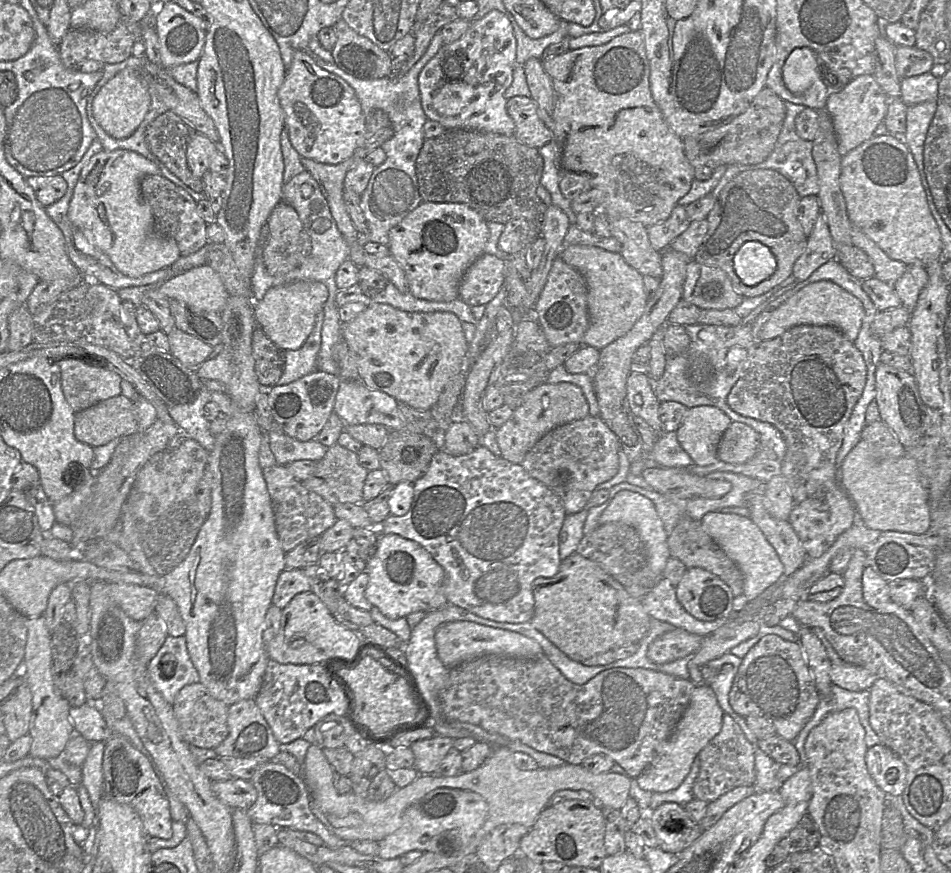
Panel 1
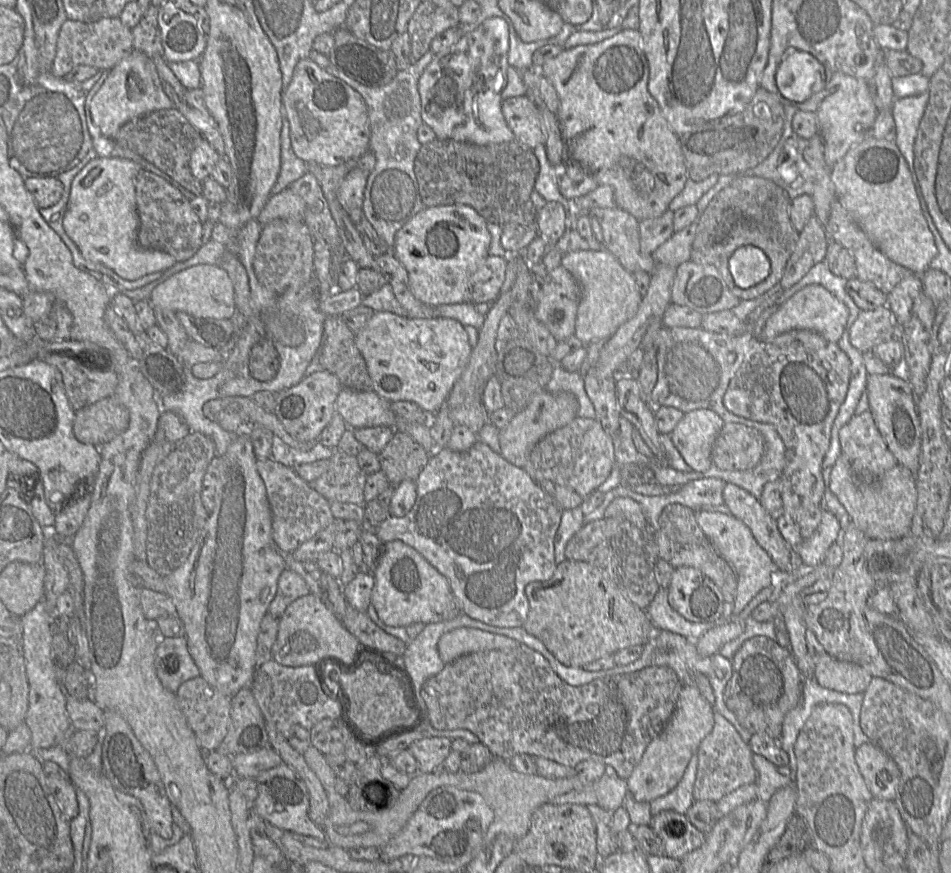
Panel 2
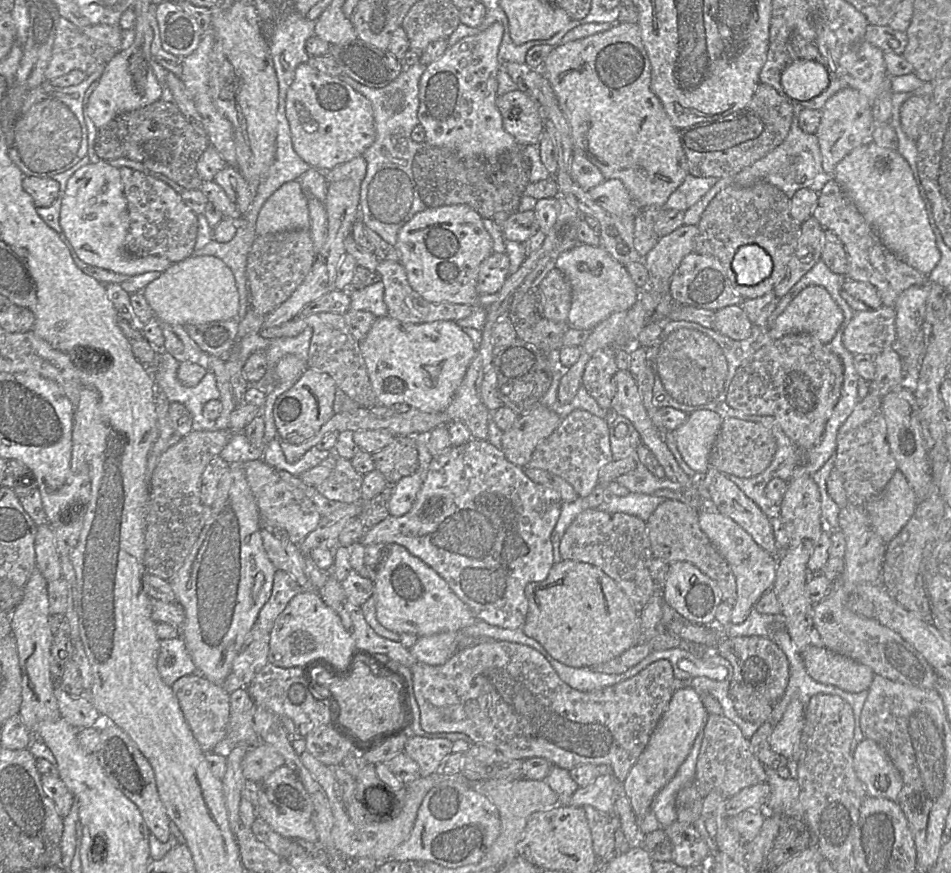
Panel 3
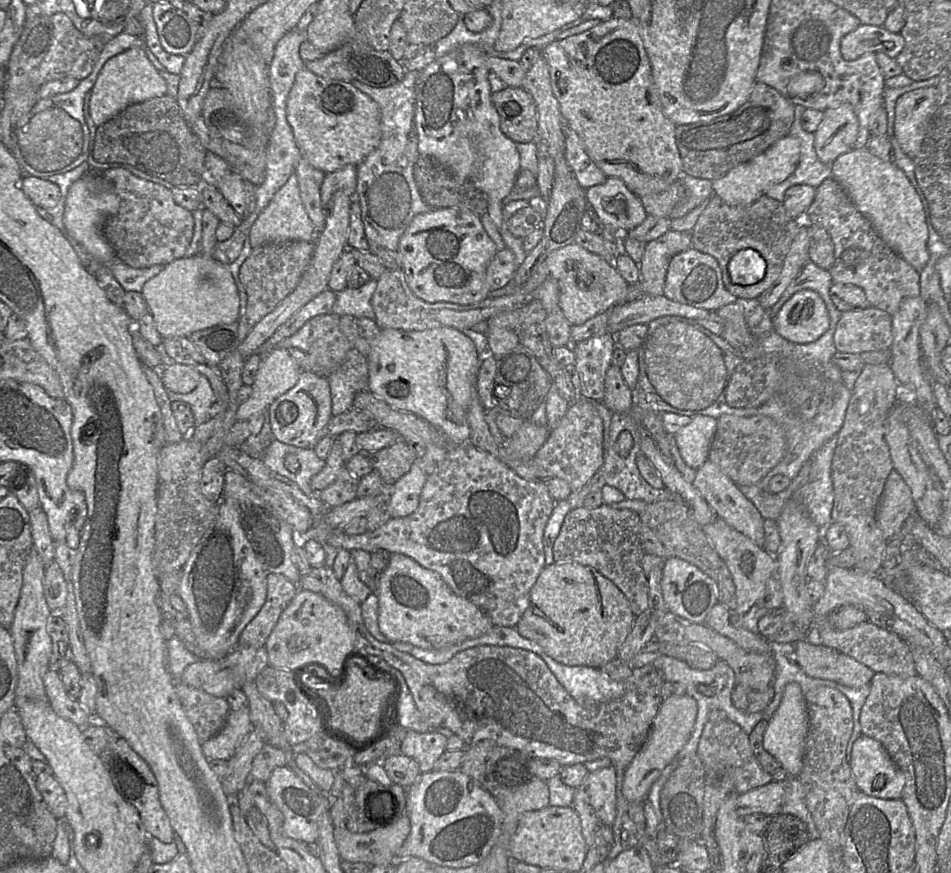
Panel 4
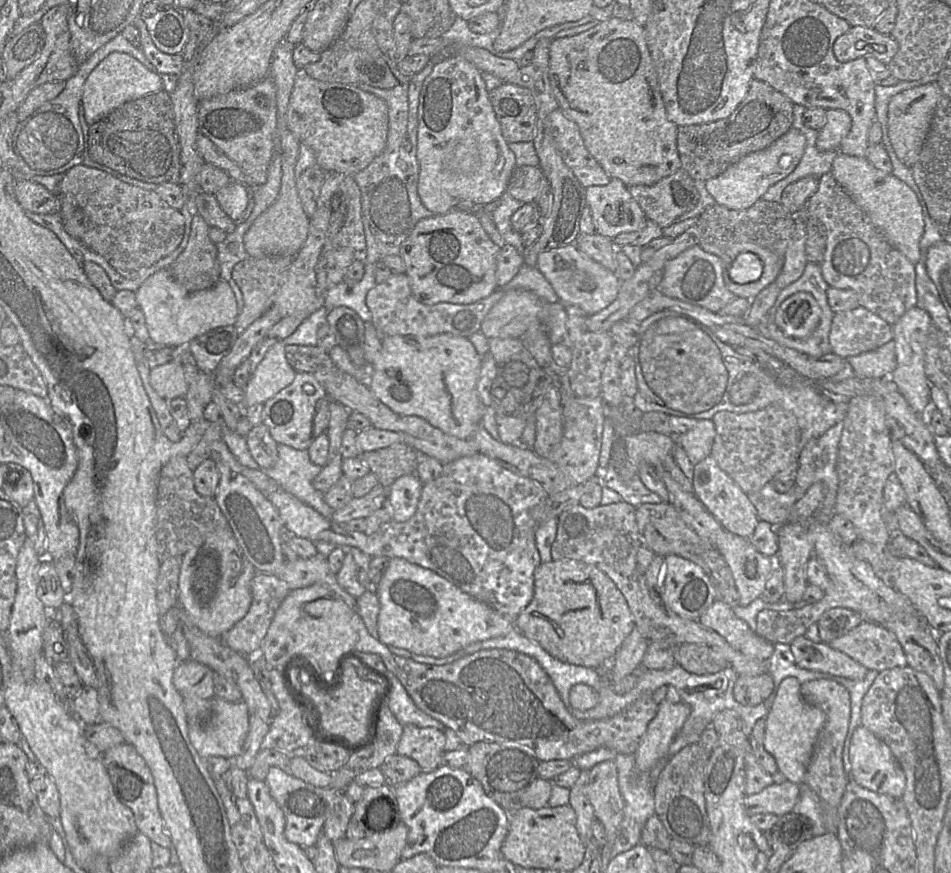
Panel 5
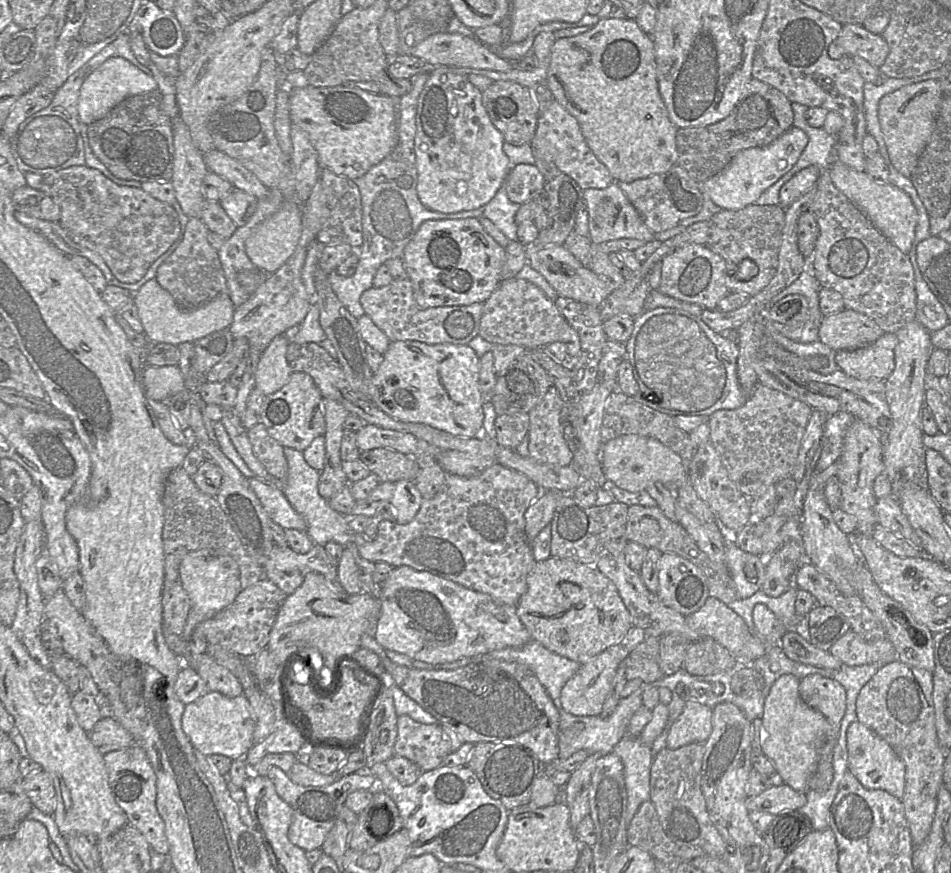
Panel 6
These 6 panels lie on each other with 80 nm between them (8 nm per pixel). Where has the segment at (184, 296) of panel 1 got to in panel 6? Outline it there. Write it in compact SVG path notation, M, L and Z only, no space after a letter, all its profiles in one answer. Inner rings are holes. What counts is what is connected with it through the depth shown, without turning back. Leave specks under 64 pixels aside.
M155 278L146 282L134 294L134 302L144 334L151 344L168 343L178 346L185 342L194 343L213 332L229 328L235 311L228 293L220 294L198 308L184 309L176 303L167 290L160 286Z

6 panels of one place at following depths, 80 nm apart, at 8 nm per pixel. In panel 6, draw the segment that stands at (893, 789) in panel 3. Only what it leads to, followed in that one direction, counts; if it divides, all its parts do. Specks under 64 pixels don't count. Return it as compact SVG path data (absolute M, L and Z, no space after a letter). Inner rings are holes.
M860 721L851 723L847 730L848 770L868 789L881 789L902 799L905 789L905 765L893 748Z

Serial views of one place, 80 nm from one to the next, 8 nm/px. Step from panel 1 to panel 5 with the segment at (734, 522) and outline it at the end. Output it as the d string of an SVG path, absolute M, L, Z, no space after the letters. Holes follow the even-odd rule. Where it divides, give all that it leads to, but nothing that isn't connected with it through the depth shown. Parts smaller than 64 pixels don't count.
M724 531L717 535L715 547L723 556L729 566L736 589L739 593L739 606L748 606L751 602L761 596L766 580L776 567L773 558L761 554L747 538Z

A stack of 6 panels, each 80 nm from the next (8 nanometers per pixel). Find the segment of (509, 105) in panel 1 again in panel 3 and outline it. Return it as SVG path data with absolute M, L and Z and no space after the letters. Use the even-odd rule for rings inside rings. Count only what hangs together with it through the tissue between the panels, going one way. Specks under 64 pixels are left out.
M519 90L497 96L496 106L502 116L503 127L514 137L518 146L538 145L545 131L543 117L535 101Z

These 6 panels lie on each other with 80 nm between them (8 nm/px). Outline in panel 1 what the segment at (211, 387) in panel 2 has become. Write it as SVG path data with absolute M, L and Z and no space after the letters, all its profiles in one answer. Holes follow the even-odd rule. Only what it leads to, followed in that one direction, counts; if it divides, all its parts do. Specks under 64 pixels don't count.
M205 385L200 396L191 404L169 406L168 412L189 438L196 440L207 451L214 448L216 438L210 432L210 422L205 418L205 402L211 401L211 392Z

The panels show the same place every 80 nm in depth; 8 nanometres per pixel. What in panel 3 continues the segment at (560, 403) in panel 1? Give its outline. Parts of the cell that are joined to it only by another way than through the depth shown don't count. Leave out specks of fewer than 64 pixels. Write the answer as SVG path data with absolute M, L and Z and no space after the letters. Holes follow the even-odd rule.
M542 403L518 416L512 427L502 434L501 450L511 463L525 468L538 444L549 437L561 424L562 417Z

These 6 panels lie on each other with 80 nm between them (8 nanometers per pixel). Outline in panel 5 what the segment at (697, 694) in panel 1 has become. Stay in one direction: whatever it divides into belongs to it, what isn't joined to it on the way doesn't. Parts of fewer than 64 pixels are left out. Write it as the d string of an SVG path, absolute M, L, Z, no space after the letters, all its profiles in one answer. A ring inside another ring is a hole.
M663 700L658 704L656 716L648 724L635 756L635 767L640 773L648 773L664 757L670 745L683 728L691 709L682 702Z

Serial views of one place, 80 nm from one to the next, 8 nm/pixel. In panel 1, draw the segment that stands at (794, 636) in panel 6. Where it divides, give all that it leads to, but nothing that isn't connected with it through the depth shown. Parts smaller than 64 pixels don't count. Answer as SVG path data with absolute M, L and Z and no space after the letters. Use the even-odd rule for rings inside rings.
M846 662L831 663L830 677L833 685L852 692L869 690L879 679L867 669Z

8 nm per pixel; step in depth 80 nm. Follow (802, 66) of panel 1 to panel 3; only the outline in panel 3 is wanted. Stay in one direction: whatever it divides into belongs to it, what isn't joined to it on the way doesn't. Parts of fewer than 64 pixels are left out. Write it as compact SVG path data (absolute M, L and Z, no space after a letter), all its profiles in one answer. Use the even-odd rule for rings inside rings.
M796 59L780 75L783 97L788 102L805 102L819 95L828 84L825 67L814 60Z

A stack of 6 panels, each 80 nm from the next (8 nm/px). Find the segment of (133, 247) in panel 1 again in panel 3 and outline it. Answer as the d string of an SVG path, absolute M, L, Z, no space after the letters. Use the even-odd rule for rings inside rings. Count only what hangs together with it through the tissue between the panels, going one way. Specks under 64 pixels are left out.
M106 161L89 163L70 177L62 199L60 226L77 256L89 265L136 276L151 271L162 273L172 264L165 257L134 257L127 254L125 239L130 218L120 168L111 166Z

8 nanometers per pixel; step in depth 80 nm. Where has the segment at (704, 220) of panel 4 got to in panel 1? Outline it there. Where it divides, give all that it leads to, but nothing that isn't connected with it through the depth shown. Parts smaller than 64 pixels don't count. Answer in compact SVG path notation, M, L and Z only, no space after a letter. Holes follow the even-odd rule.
M756 169L756 170L748 170L741 172L740 174L736 175L733 179L731 179L725 187L721 190L721 192L718 194L716 197L716 202L712 208L712 210L708 213L706 219L708 221L708 231L705 236L705 239L701 246L699 247L697 253L695 254L693 260L699 264L711 266L711 267L718 267L722 269L727 276L729 277L732 287L734 285L733 280L731 277L735 277L735 279L738 281L739 284L742 284L737 277L737 275L734 272L733 269L733 257L735 253L739 250L739 248L747 241L758 241L765 246L767 246L773 255L776 258L776 268L775 271L765 280L759 282L759 285L756 287L768 287L768 291L770 291L772 288L774 288L776 285L780 284L784 280L786 280L788 277L792 275L792 270L793 270L793 265L796 262L796 260L801 256L801 254L804 252L806 244L807 244L807 236L805 235L803 228L801 224L799 223L797 219L797 208L798 208L798 203L800 201L801 197L797 193L793 183L787 179L785 176L780 174L779 172L772 170L772 169Z

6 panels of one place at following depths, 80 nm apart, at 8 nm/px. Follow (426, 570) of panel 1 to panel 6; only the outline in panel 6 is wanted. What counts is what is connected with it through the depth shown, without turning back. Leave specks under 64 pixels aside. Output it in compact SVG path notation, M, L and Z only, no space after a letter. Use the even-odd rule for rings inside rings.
M409 566L391 569L383 584L379 601L380 615L372 632L375 640L385 650L429 664L451 663L463 657L482 656L494 650L521 647L531 641L531 635L520 621L515 605L498 603L488 594Z

